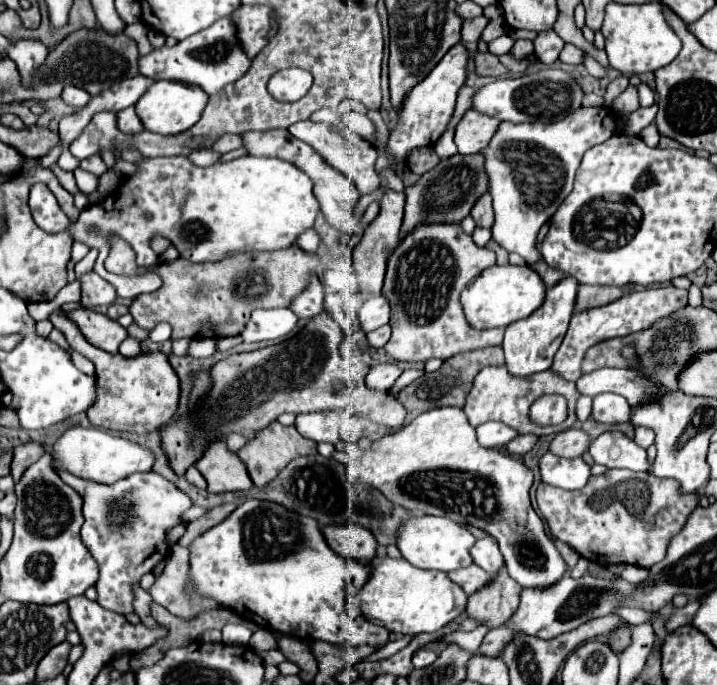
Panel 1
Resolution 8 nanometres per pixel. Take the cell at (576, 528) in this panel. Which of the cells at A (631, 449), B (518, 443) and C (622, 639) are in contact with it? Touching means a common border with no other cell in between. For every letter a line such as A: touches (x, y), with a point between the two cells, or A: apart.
A: touches (629, 469)
B: apart
C: apart

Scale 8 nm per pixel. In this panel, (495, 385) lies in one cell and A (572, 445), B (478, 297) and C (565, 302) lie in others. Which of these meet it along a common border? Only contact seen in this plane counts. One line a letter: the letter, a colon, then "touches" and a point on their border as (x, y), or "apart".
A: touches (565, 430)
B: apart
C: touches (526, 375)

